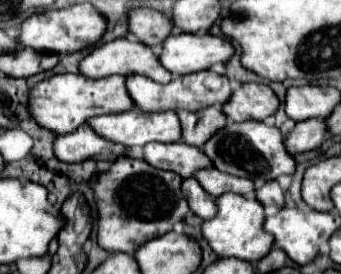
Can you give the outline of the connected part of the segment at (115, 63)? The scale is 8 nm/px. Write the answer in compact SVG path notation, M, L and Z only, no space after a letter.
M125 37L95 47L79 63L79 71L91 79L135 73L145 75L157 83L169 83L173 79L173 75L159 63L151 47L139 41L129 41Z

